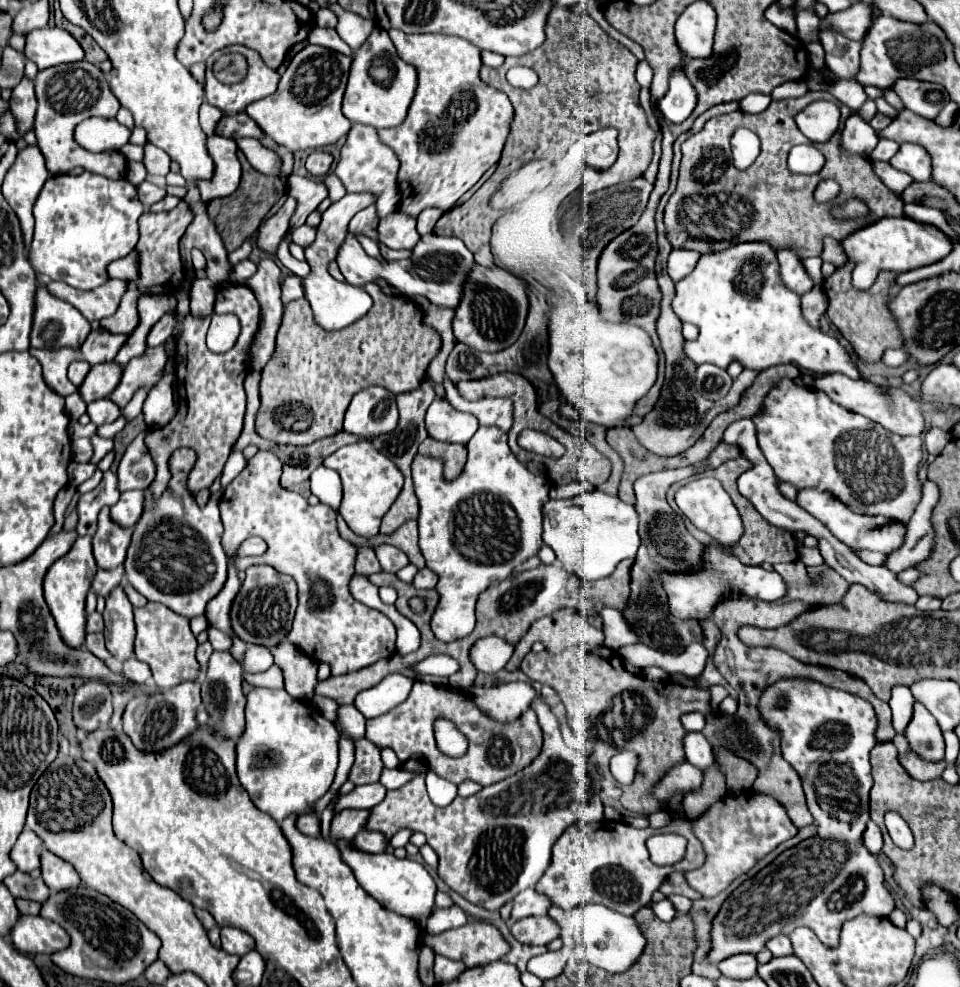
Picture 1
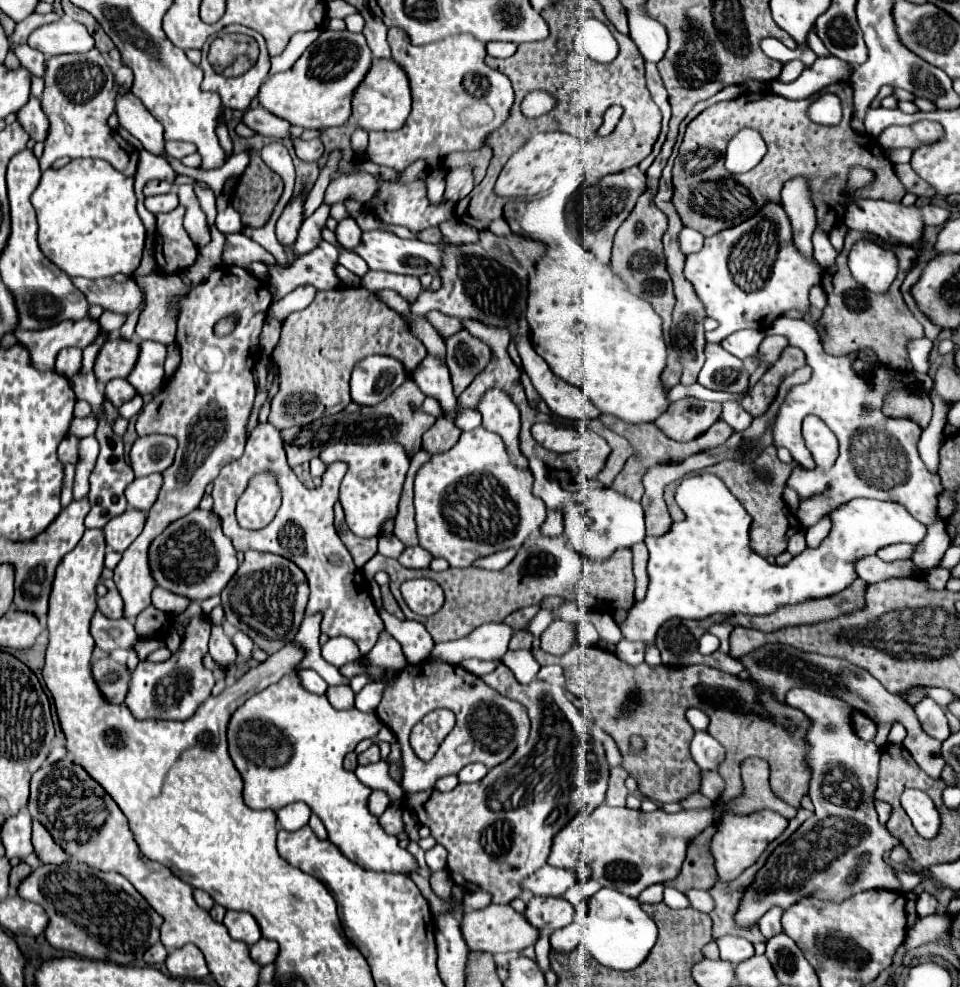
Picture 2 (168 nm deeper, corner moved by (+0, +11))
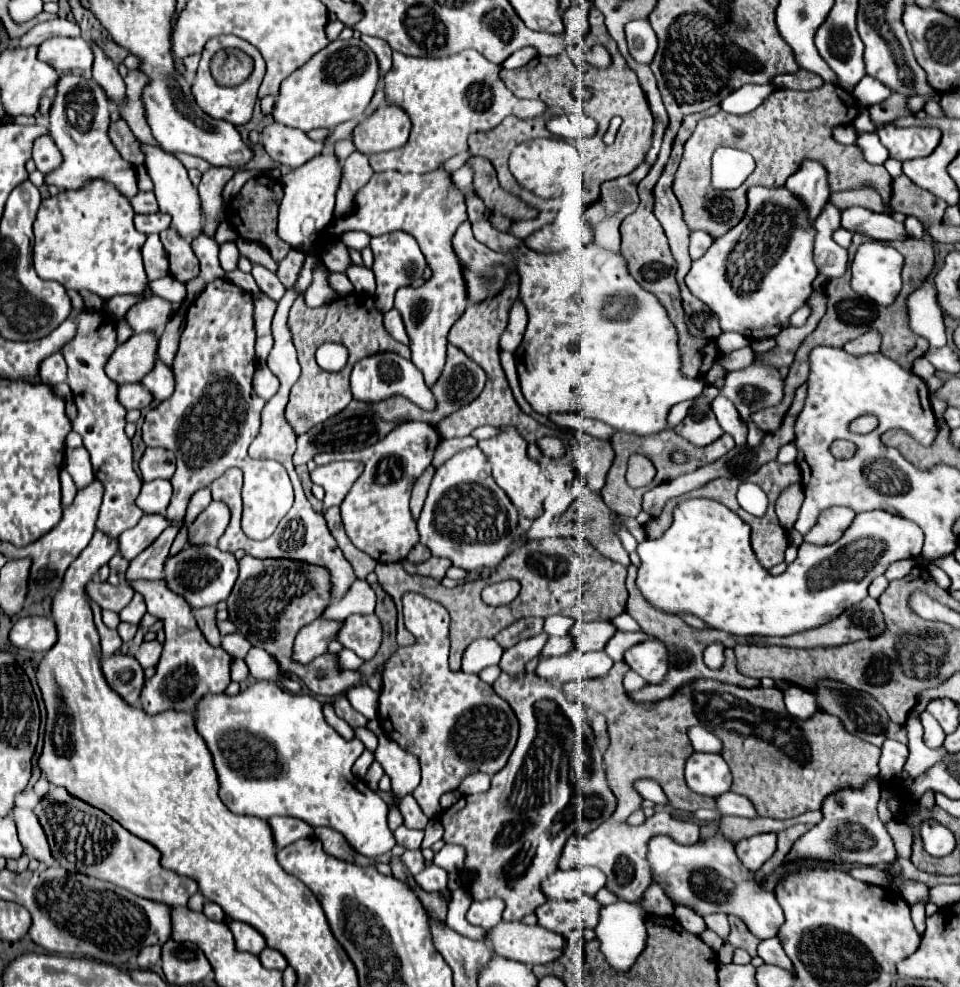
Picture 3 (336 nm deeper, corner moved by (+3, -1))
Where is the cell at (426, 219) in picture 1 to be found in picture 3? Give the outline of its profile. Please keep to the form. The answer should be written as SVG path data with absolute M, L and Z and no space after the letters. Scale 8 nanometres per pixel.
M465 165L465 167L461 167L461 169L451 173L451 183L453 183L453 187L469 189L471 187L471 177L473 177L473 173L471 173L469 165Z

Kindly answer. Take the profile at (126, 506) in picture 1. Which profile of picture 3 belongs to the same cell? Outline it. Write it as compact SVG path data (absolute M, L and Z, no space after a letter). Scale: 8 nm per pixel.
M157 479L151 483L143 483L143 489L137 497L137 507L147 515L161 515L171 499L171 483L165 479Z

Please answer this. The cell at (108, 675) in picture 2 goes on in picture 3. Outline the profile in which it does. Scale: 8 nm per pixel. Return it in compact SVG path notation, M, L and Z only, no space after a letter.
M113 655L105 661L101 661L103 675L107 679L107 685L117 691L117 695L131 707L139 707L139 691L143 683L143 669L135 661L135 657L129 655Z

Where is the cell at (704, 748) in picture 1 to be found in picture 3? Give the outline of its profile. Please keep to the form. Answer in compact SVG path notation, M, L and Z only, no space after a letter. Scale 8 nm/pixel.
M693 753L685 763L687 785L701 795L717 797L731 787L731 773L719 753Z

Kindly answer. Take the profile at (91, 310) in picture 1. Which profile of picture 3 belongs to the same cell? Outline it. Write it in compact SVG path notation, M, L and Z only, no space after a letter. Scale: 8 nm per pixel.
M153 295L151 299L133 305L127 311L125 321L129 323L133 333L161 331L167 325L167 321L171 319L171 315L173 315L173 305L167 299Z

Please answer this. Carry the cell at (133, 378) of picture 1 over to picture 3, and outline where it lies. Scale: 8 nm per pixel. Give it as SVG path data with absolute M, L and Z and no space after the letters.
M157 359L155 367L143 377L141 385L151 393L155 401L163 401L173 393L173 373L171 367Z

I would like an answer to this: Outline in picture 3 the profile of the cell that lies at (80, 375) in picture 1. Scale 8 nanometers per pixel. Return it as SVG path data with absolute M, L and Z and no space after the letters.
M61 353L51 355L49 359L45 359L45 363L41 363L41 381L53 385L59 385L67 379L67 363L63 359Z

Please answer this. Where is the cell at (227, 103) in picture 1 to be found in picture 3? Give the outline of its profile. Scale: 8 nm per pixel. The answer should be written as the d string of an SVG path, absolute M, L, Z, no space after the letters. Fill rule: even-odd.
M219 35L217 39L211 39L209 43L206 43L202 53L199 66L197 69L197 75L195 75L195 81L193 81L193 95L195 95L195 101L197 105L211 117L215 119L225 119L233 125L245 125L251 115L253 115L253 107L255 107L255 101L257 101L257 91L259 91L259 85L263 81L263 75L265 75L265 61L261 57L261 53L247 41L241 41L239 37L235 35ZM221 47L239 47L243 49L245 53L249 53L253 57L253 63L255 63L255 69L251 73L251 77L243 83L243 85L237 85L237 87L221 87L213 81L213 77L209 75L209 59L213 57L213 53Z

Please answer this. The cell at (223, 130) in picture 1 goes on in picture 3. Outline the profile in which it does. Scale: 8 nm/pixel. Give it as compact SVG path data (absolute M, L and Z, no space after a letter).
M271 123L263 129L263 147L279 163L295 169L305 165L309 159L323 153L323 145L311 141L303 131Z

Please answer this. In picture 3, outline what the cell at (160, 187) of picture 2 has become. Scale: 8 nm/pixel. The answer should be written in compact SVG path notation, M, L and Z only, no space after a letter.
M139 191L133 199L131 199L131 205L133 205L133 211L135 213L157 213L159 211L159 205L157 205L157 199L155 195L149 191Z

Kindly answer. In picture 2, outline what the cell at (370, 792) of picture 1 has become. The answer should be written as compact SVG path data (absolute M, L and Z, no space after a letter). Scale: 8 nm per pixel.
M296 673L284 675L284 679L280 679L272 687L266 687L264 691L252 695L244 705L240 705L232 713L228 721L226 731L228 753L244 781L242 789L244 803L252 809L278 811L288 803L302 801L324 821L328 829L328 839L336 847L340 847L340 851L350 861L372 871L388 871L388 873L418 871L414 857L406 849L400 849L398 839L394 835L388 835L380 827L378 817L368 811L368 797L372 789L366 787L352 771L344 769L346 753L350 753L352 747L356 747L362 739L376 737L380 727L384 725L380 723L380 719L376 719L376 713L364 713L358 711L356 707L334 709L326 697L306 691Z

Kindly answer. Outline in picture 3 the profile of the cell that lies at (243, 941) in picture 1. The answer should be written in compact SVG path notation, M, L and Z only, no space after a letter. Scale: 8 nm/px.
M231 921L229 929L235 937L235 949L237 951L247 951L247 953L259 955L265 949L263 935L257 929L253 929L251 925L241 923L241 921Z

